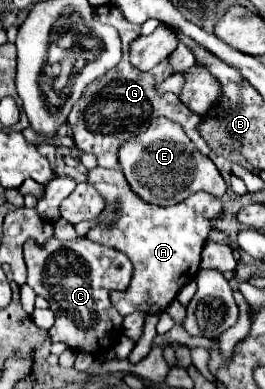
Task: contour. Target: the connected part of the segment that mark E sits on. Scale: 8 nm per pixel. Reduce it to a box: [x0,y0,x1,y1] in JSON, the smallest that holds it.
[117,118,227,206]

